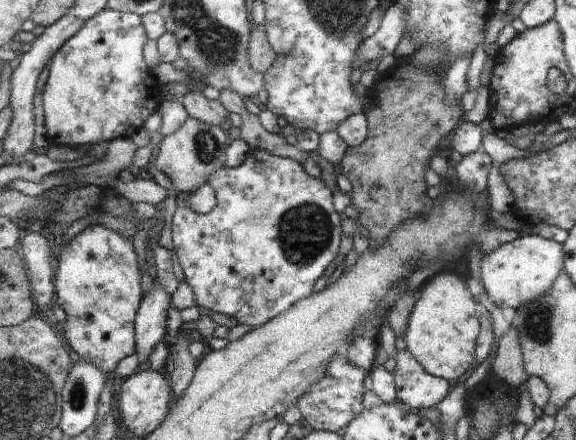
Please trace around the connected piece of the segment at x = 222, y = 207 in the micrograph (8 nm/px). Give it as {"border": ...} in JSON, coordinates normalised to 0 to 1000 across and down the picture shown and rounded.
{"border":[[[464,341],[434,343],[427,366],[411,382],[387,382],[370,393],[363,416],[370,420],[380,448],[380,466],[361,486],[347,486],[332,475],[325,457],[330,439],[314,436],[307,443],[306,484],[300,498],[299,539],[306,575],[318,607],[323,634],[332,643],[332,652],[342,666],[344,689],[373,709],[391,711],[398,720],[408,725],[413,736],[436,739],[443,745],[458,741],[467,734],[467,725],[479,723],[481,716],[493,714],[502,707],[505,695],[512,695],[523,680],[536,675],[542,668],[543,655],[549,648],[547,639],[561,625],[561,616],[568,611],[568,602],[585,584],[589,573],[589,555],[595,525],[592,520],[590,484],[578,470],[578,436],[571,430],[571,414],[563,402],[543,402],[536,398],[528,377],[516,366],[491,359],[484,345],[472,348]]]}

